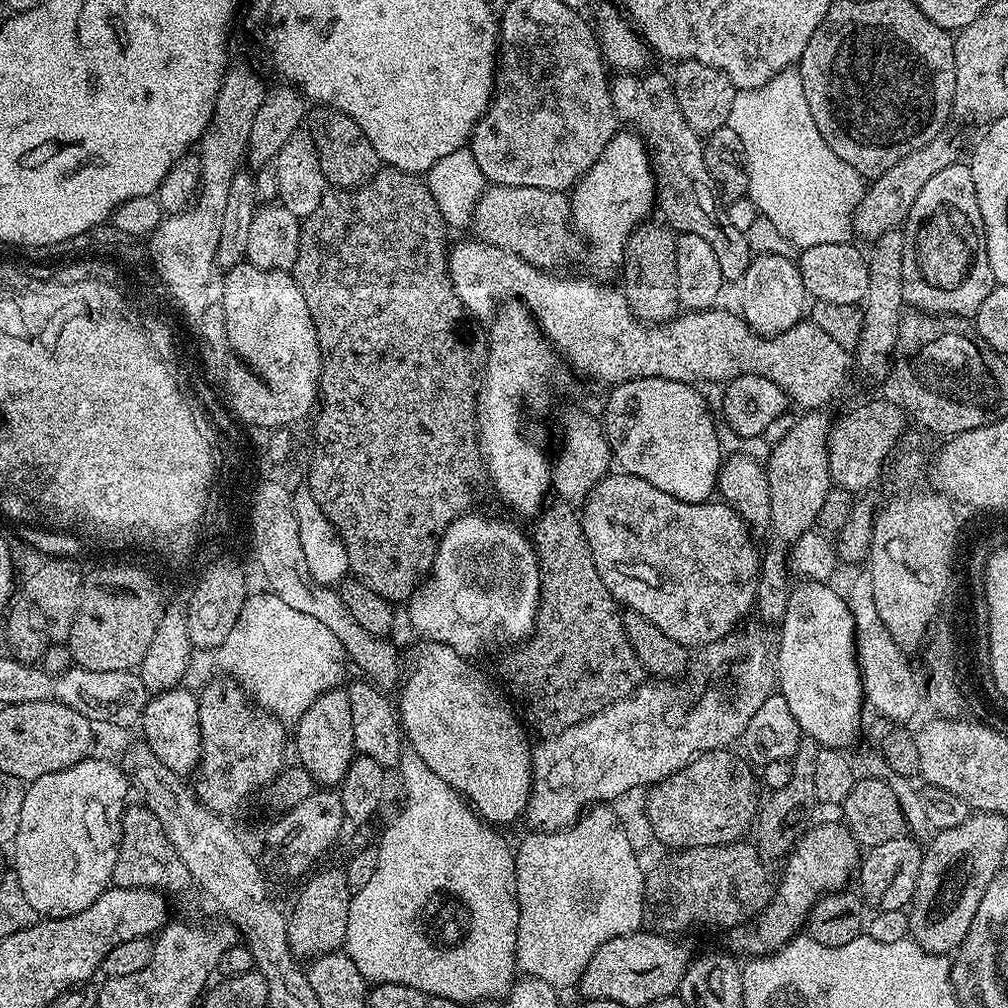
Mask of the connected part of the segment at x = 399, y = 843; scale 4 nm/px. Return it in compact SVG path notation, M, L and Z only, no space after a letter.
M404 743L400 751L398 773L404 783L404 796L408 801L404 809L392 820L392 825L385 830L378 841L378 864L371 875L370 882L362 890L358 890L348 907L348 921L346 922L346 938L343 951L348 953L350 962L358 966L365 980L373 985L401 984L410 986L414 990L422 990L426 994L434 994L438 998L446 998L458 1002L462 1006L471 1006L479 1000L500 1000L507 997L512 989L516 967L516 939L518 938L518 894L516 893L516 858L513 849L499 836L495 827L489 826L476 815L475 811L463 799L458 798L452 788L448 787L426 762L418 756L418 750L412 744Z

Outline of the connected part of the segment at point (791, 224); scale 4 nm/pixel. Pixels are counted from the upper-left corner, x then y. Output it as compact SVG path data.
M799 67L782 70L770 82L757 88L737 91L734 106L730 106L727 127L738 134L742 142L744 158L748 166L748 199L754 202L759 215L770 218L774 226L793 246L803 250L810 246L830 246L846 244L853 239L852 215L862 202L866 191L865 177L854 170L854 166L842 162L830 146L818 134L810 105L806 103L806 90L802 90L802 74Z

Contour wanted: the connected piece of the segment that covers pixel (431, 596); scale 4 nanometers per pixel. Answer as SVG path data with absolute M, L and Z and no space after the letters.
M476 510L465 511L464 515L457 516L451 520L448 528L440 535L440 544L436 548L436 556L432 560L432 570L428 573L426 579L412 593L410 599L406 602L408 608L408 620L421 632L421 637L433 640L439 644L450 646L460 656L476 658L483 648L500 648L505 646L515 646L531 636L532 631L536 629L536 611L540 605L540 563L536 557L536 547L532 545L529 533L524 532L516 524L511 524L508 520L499 520L496 516L479 516Z

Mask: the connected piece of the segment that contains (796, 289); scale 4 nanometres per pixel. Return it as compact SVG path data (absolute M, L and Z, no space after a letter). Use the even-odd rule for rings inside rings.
M762 252L753 255L744 279L739 281L740 305L738 311L744 321L759 336L773 336L790 330L790 326L799 324L806 316L806 293L800 265L792 256Z

